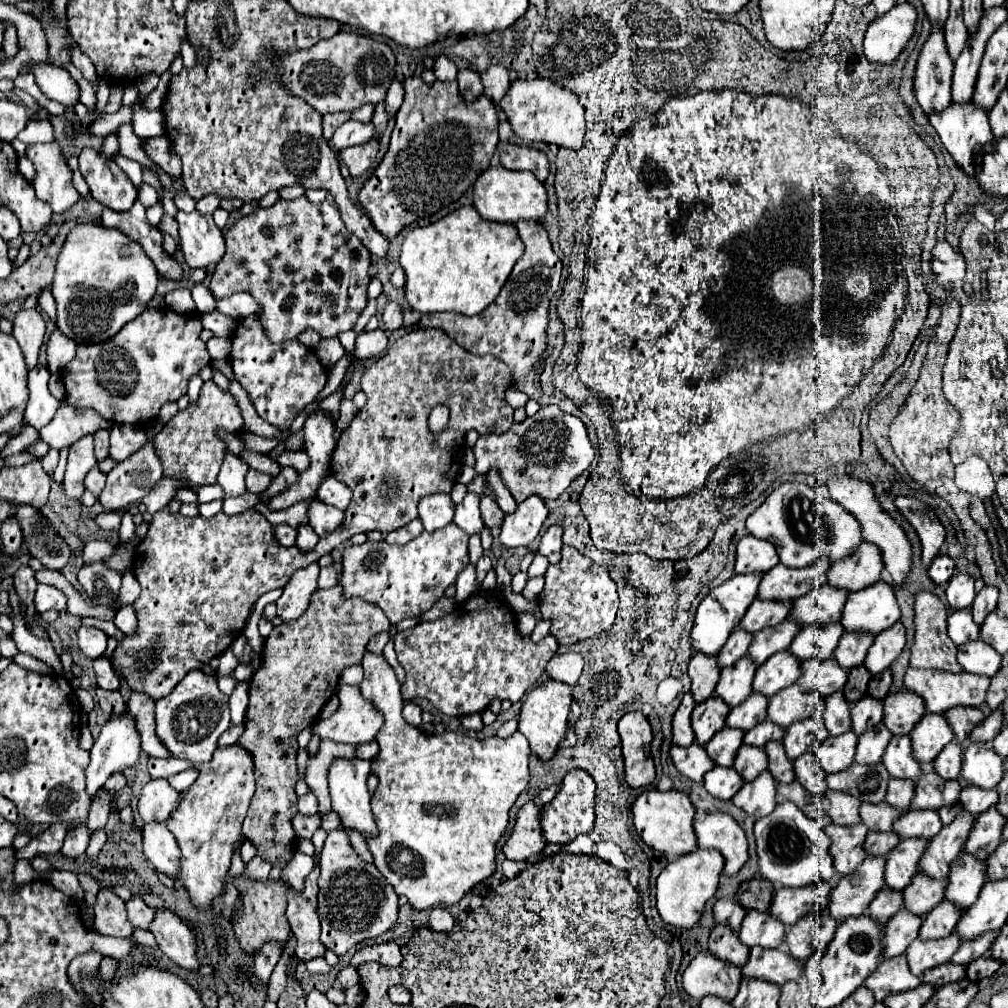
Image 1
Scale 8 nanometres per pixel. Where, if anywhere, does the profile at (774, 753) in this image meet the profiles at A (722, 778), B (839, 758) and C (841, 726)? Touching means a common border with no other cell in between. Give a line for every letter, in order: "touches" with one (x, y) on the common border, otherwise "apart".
A: apart
B: apart
C: apart

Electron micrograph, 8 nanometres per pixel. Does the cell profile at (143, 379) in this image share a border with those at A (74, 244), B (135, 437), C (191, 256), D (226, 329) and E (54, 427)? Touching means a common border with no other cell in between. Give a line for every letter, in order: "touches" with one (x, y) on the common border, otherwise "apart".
A: touches (114, 334)
B: touches (128, 423)
C: apart
D: touches (201, 321)
E: touches (87, 408)

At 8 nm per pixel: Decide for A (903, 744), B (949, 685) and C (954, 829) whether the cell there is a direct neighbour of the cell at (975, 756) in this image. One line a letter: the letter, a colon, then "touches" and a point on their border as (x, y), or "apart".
A: apart
B: apart
C: apart

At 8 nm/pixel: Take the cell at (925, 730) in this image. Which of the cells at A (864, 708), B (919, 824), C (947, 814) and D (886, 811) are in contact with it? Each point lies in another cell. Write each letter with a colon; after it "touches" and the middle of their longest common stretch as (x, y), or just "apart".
A: apart
B: apart
C: apart
D: apart

